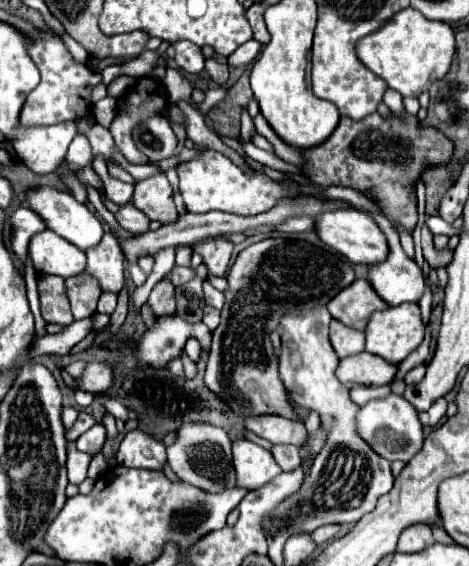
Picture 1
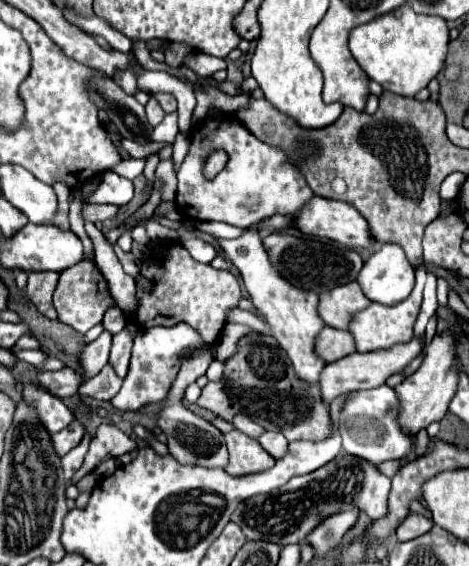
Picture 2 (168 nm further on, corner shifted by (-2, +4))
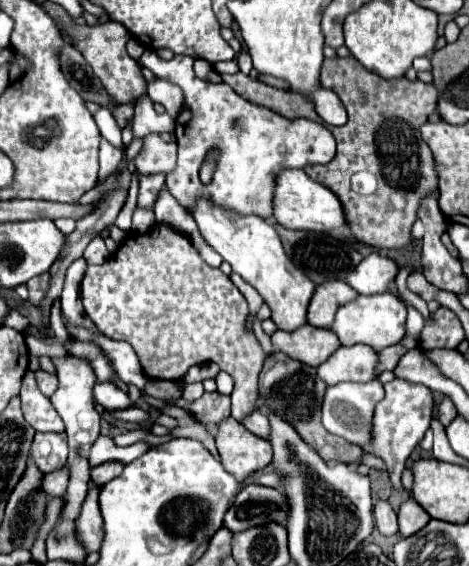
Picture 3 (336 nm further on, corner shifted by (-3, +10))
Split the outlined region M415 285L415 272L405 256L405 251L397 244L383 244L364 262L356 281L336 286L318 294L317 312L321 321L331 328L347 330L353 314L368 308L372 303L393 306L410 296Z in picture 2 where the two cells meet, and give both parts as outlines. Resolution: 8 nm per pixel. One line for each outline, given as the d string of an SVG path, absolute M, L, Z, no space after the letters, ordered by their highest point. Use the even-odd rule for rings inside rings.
M383 244L375 249L374 254L364 262L356 278L365 297L372 303L393 306L410 296L415 285L415 272L405 256L405 251L397 244Z
M356 281L336 286L318 294L317 312L321 321L331 328L347 330L353 314L372 304Z

